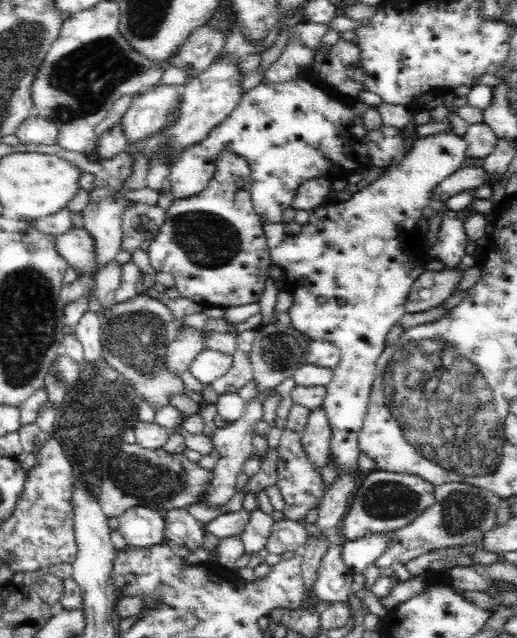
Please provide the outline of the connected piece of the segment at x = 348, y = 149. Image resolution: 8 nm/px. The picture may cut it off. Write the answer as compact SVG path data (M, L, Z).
M303 75L297 76L293 81L287 81L287 83L279 83L279 85L274 85L273 83L259 83L259 85L255 86L254 89L251 89L249 93L245 93L242 95L239 104L231 111L231 114L221 123L217 125L215 129L207 135L207 138L200 141L199 145L193 145L193 147L189 147L189 149L185 149L181 155L179 155L179 159L175 161L175 165L170 167L170 175L168 176L168 181L170 187L172 188L172 194L174 199L181 199L181 197L191 197L191 195L197 195L205 185L207 185L207 181L213 177L215 174L215 165L213 161L215 161L215 157L219 152L223 152L224 150L229 150L232 153L235 153L247 160L250 166L250 178L251 178L251 189L250 189L250 198L251 203L253 204L253 209L255 213L258 215L258 219L262 225L275 225L275 223L282 223L282 211L285 211L288 207L290 207L291 201L293 201L293 197L295 197L295 189L301 185L302 181L307 181L307 179L311 179L311 177L325 177L331 181L337 180L341 177L346 177L351 175L351 173L361 174L368 167L379 167L379 169L387 170L392 166L398 165L405 156L405 153L408 150L411 150L414 147L414 142L418 139L417 137L409 137L409 139L403 139L403 131L401 129L392 129L391 127L382 127L379 131L371 131L368 133L362 125L362 115L358 117L353 108L353 104L357 100L355 97L343 96L337 92L333 92L333 90L328 91L327 88L323 85L323 82L317 77L318 81L310 81L309 78L304 77Z

